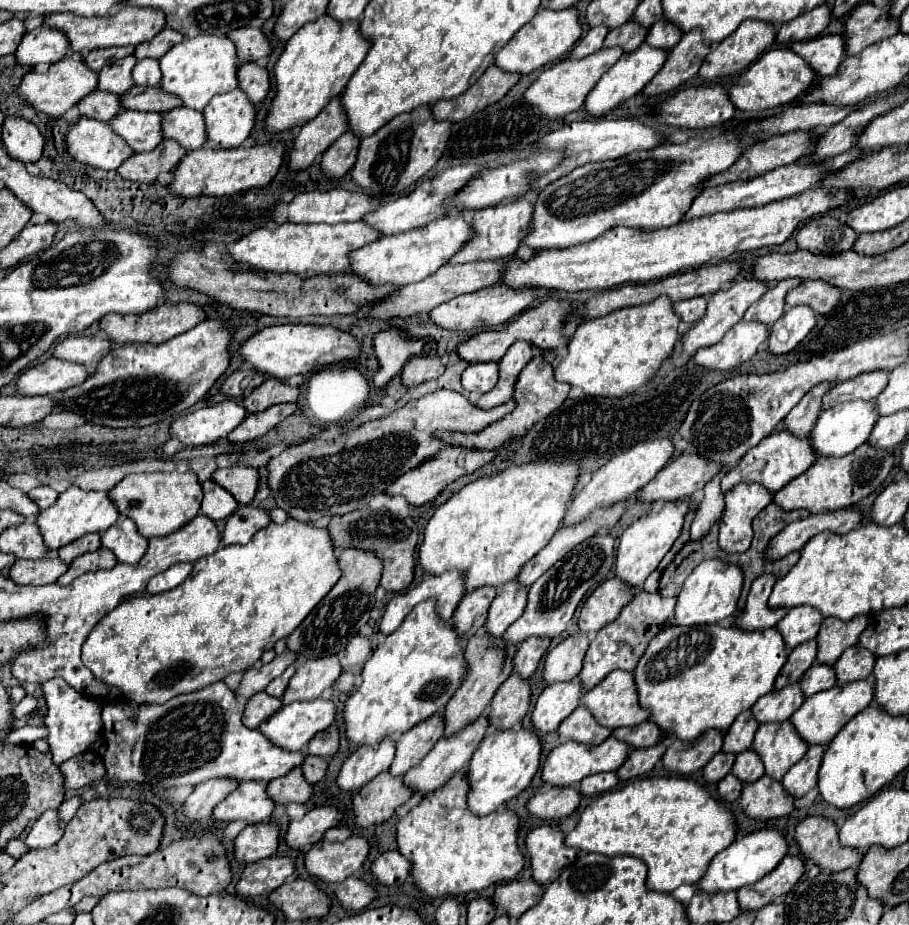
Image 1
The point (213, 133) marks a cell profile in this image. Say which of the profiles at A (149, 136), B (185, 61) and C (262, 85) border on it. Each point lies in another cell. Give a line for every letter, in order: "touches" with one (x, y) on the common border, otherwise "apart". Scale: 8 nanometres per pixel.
A: apart
B: touches (218, 94)
C: touches (244, 94)

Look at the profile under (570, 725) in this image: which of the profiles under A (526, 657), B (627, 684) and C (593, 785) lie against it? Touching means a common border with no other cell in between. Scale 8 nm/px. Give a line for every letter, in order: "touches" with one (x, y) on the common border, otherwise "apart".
A: apart
B: touches (594, 717)
C: apart

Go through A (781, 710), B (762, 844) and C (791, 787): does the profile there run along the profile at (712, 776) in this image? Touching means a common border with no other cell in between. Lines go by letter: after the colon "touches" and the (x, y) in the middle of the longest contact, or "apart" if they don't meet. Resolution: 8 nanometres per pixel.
A: apart
B: apart
C: apart

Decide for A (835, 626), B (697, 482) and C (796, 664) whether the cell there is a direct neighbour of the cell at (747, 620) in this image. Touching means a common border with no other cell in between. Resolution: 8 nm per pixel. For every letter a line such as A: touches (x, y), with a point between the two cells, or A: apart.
A: apart
B: apart
C: apart

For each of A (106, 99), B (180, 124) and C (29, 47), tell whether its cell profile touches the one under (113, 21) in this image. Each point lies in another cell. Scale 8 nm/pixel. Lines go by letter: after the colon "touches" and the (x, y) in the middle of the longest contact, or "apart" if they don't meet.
A: apart
B: apart
C: touches (60, 32)

